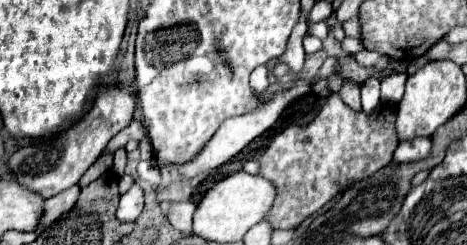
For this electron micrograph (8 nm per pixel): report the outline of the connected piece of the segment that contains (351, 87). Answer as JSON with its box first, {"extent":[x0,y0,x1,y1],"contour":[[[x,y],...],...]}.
{"extent":[340,80,360,110],"contour":[[[344,80],[340,88],[340,98],[354,110],[360,110],[360,84],[354,80]]]}

